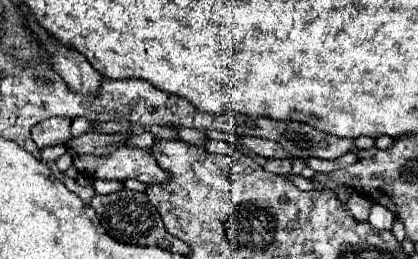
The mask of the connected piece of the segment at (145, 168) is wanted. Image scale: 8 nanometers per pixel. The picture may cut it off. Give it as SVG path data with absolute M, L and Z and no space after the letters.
M117 146L113 156L88 156L74 165L81 173L101 180L129 180L137 178L143 184L165 184L171 174L167 174L151 156L149 150Z

